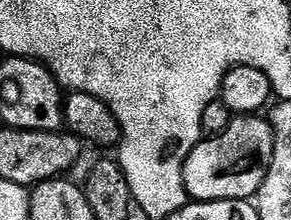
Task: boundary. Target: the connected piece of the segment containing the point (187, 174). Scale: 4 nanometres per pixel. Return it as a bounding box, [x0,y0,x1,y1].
[183,116,275,202]

